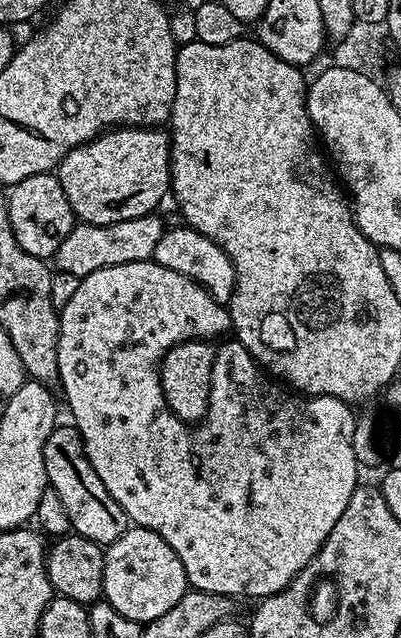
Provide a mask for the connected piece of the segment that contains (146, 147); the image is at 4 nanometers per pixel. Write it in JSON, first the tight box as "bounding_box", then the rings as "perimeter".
{"bounding_box":[55,127,171,225],"perimeter":[[[114,127],[98,133],[89,141],[75,147],[57,164],[55,175],[71,203],[71,211],[78,222],[87,225],[110,225],[127,219],[139,219],[153,213],[156,205],[171,193],[169,166],[169,134],[161,127]]]}

